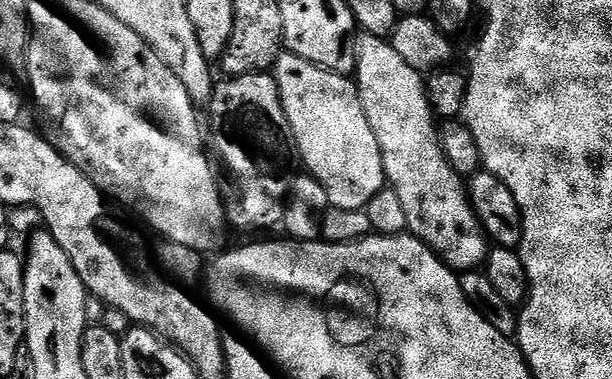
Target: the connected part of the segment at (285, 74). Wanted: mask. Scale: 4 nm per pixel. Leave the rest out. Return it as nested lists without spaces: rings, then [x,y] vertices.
[[[282,52],[277,64],[271,71],[277,80],[281,93],[281,103],[293,133],[293,145],[299,158],[305,161],[304,169],[323,184],[329,197],[329,205],[335,208],[351,208],[364,210],[366,204],[379,191],[386,189],[387,179],[383,168],[383,156],[379,148],[379,140],[375,140],[375,132],[371,132],[371,124],[367,120],[367,112],[361,103],[357,87],[344,74],[335,74],[332,70],[324,70],[313,62],[303,60],[299,56]]]

